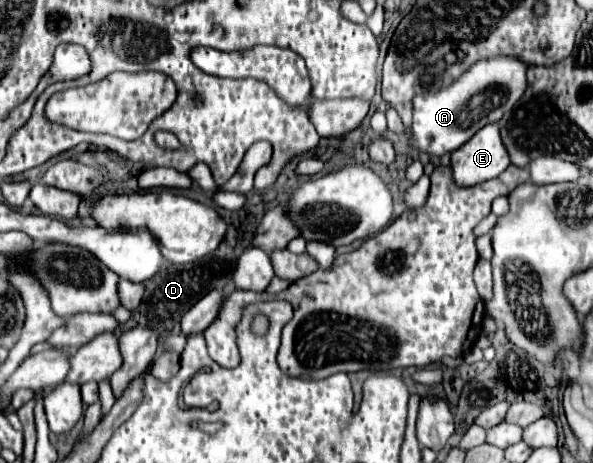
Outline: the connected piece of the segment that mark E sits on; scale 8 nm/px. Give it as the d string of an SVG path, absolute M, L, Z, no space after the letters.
M486 125L468 143L450 155L452 181L458 187L472 187L490 179L496 179L510 159L498 137L498 125Z

